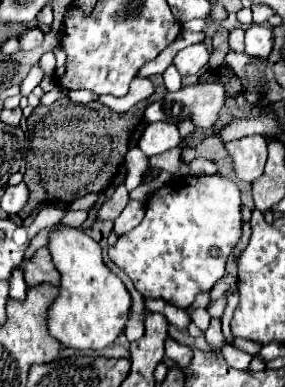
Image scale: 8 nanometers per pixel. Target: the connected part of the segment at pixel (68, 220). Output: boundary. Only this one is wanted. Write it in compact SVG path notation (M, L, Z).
M69 210L69 212L63 216L61 224L63 224L63 226L75 226L75 228L81 228L81 224L85 222L85 218L87 218L87 212L73 212L73 210Z

